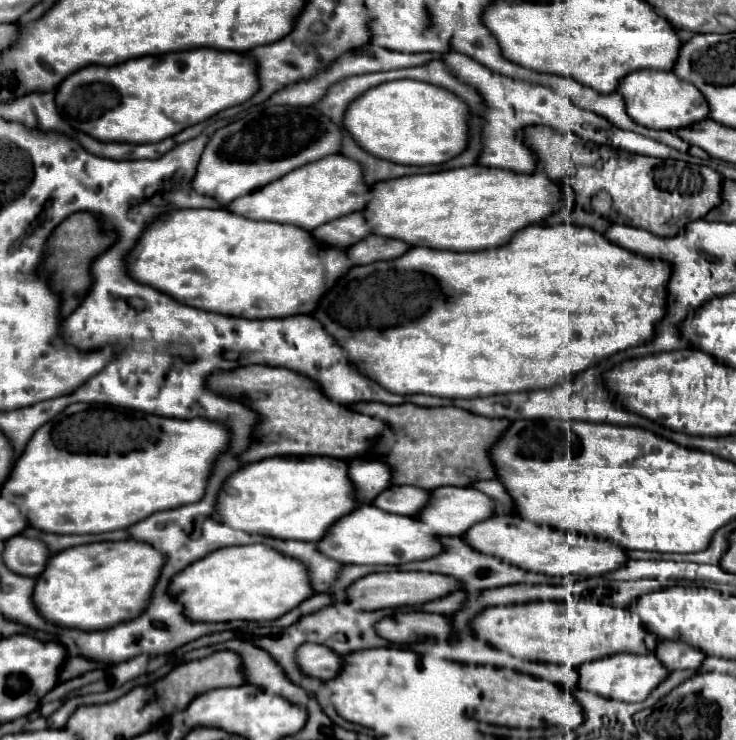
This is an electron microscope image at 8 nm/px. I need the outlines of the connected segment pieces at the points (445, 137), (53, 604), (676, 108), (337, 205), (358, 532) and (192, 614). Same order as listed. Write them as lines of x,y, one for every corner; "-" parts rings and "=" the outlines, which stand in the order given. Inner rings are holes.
390,81
364,91
356,97
342,119
344,131
354,137
356,145
400,165
438,165
466,149
468,143
468,107
450,91
414,81
=
108,541
64,549
52,555
34,585
34,605
46,621
70,629
104,629
138,617
164,565
164,555
148,543
=
640,69
628,73
626,77
622,77
622,85
618,85
618,93
622,93
626,101
626,113
630,113
630,119
638,121
638,125
644,125
648,129
688,127
690,123
706,119
708,115
708,105
702,93
694,85
680,81
674,73
666,73
666,71
=
336,153
336,155
322,157
314,163
302,165
286,173
284,177
268,183
266,187
234,199
224,209
254,221
274,221
274,223
294,225
294,227
312,231
318,225
334,221
342,215
362,211
368,197
370,197
370,187
366,187
362,181
360,165
=
362,505
352,513
338,519
328,533
316,543
318,551
338,563
352,565
402,565
410,561
428,559
438,553
440,545
434,541
436,537
424,531
414,517
392,515
376,509
374,505
=
266,545
226,547
188,565
170,583
170,593
178,593
186,601
186,617
202,623
228,621
272,621
308,599
314,591
308,581
306,567

